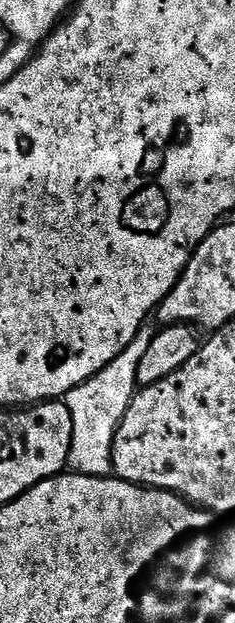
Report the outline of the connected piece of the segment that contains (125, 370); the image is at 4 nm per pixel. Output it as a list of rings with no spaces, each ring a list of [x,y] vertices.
[[[144,325],[129,341],[129,345],[101,373],[89,377],[81,385],[77,385],[65,397],[65,402],[71,414],[71,448],[67,458],[67,467],[77,475],[112,474],[111,450],[117,429],[133,401],[139,387],[137,381],[137,365],[141,365],[141,357],[149,350],[149,341],[153,341],[156,328]]]

